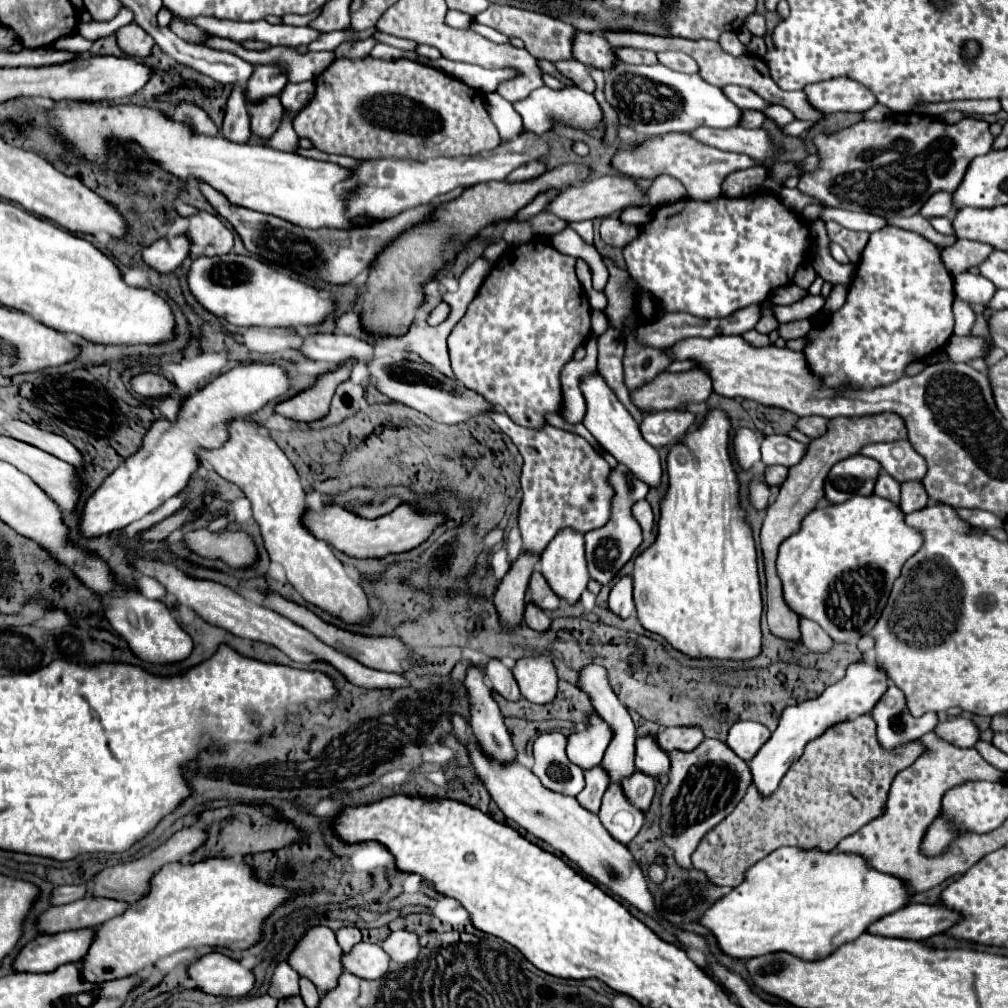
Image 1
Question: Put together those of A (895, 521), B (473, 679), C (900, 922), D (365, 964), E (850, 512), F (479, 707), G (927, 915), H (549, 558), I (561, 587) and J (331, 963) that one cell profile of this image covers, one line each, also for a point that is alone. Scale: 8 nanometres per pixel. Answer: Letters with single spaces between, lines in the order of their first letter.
A E
B F
C G
D
H I
J

